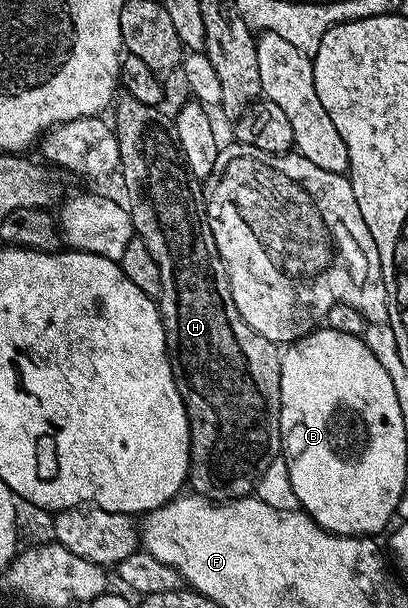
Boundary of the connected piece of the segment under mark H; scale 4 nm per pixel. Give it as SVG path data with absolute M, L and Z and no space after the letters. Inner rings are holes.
M124 93L115 100L114 130L118 137L118 149L120 150L119 170L124 171L124 187L128 190L128 200L126 206L128 214L132 217L132 230L142 241L146 241L146 249L150 249L150 257L158 261L158 273L160 274L160 294L158 296L158 306L160 316L164 322L164 332L166 333L166 349L168 350L168 360L172 376L176 382L176 394L182 401L186 409L188 418L188 478L191 490L197 495L203 495L205 499L213 501L227 501L230 499L242 499L253 494L256 482L266 473L266 468L270 466L270 461L274 461L281 454L280 449L280 386L282 385L282 369L280 368L281 348L277 344L266 341L238 313L234 305L232 296L234 287L230 282L227 267L224 265L224 257L220 254L220 247L216 243L216 236L212 230L211 223L208 222L208 213L204 209L204 187L201 180L193 175L188 167L186 157L180 148L180 138L176 132L175 122L163 115L160 107L142 105L142 101L134 101Z

